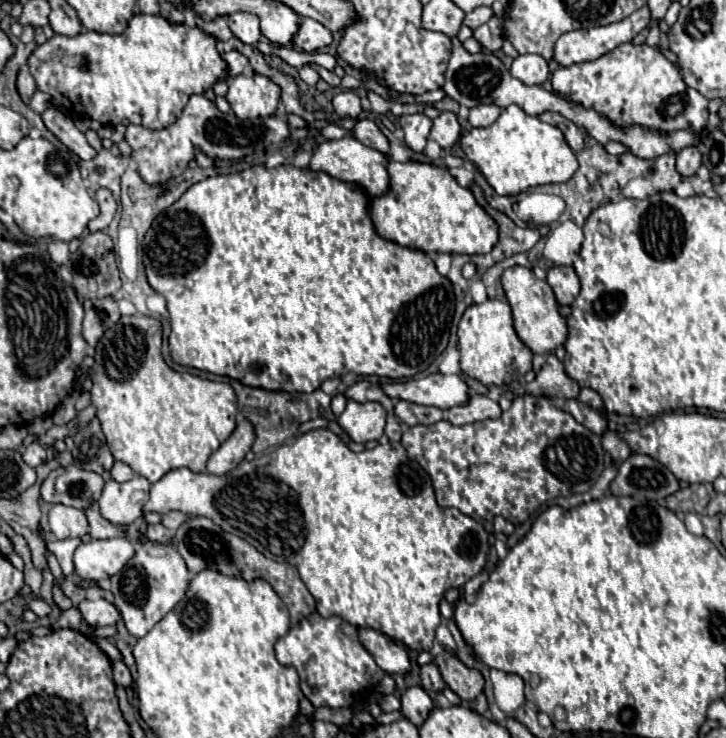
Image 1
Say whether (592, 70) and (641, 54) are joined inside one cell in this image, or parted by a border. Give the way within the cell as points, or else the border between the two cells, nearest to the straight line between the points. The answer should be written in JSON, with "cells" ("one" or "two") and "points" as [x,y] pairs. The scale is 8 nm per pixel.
{"cells":"one","points":[[603,64],[627,62],[637,51]]}

